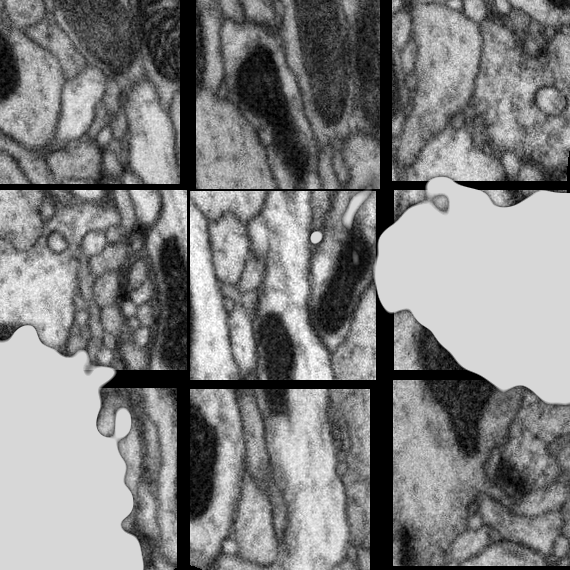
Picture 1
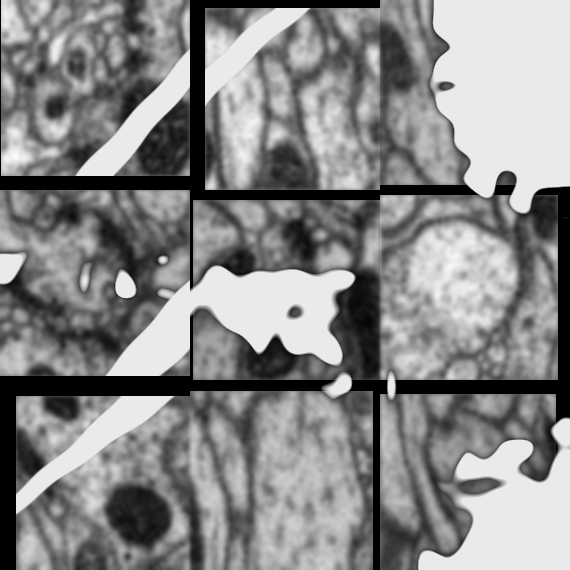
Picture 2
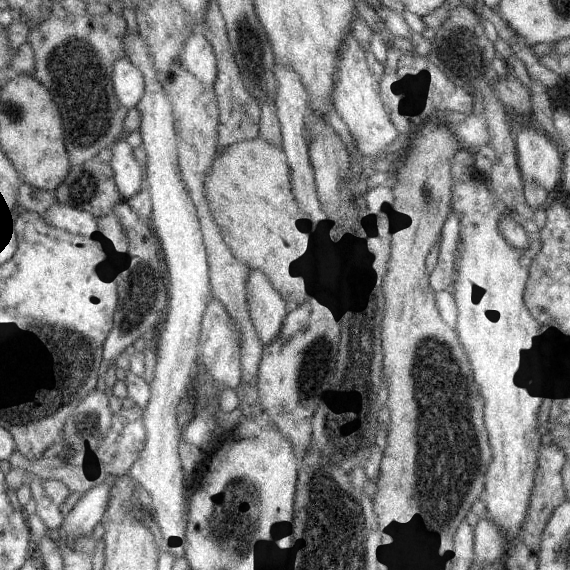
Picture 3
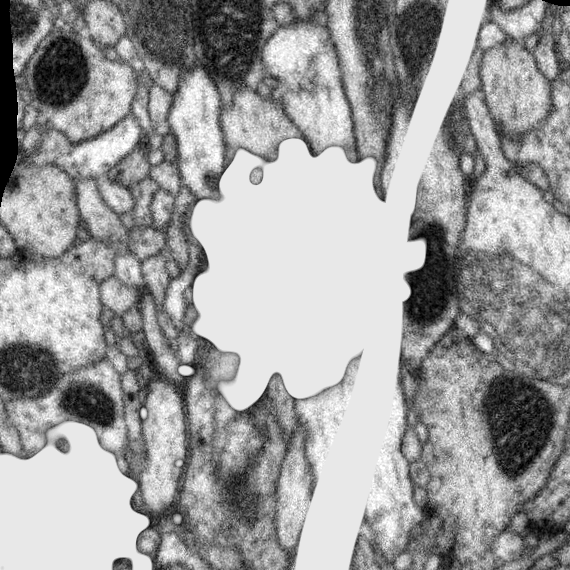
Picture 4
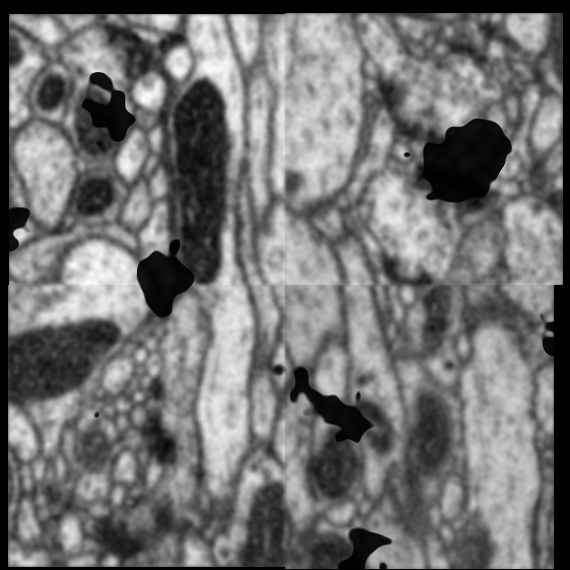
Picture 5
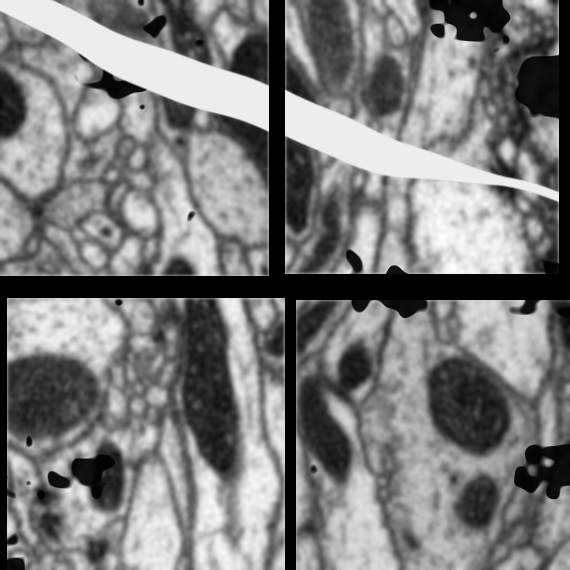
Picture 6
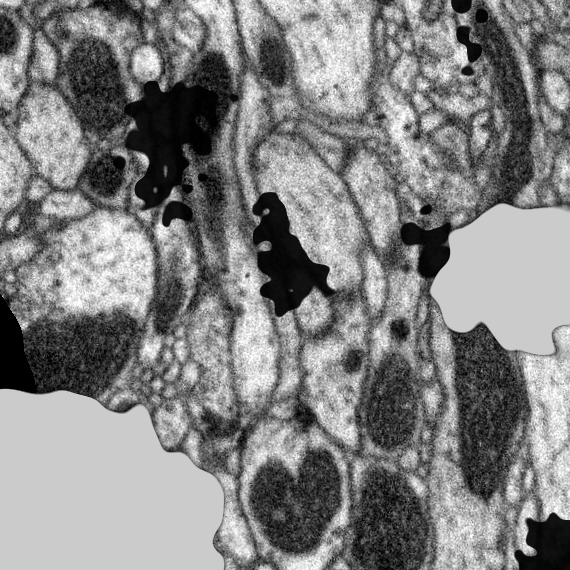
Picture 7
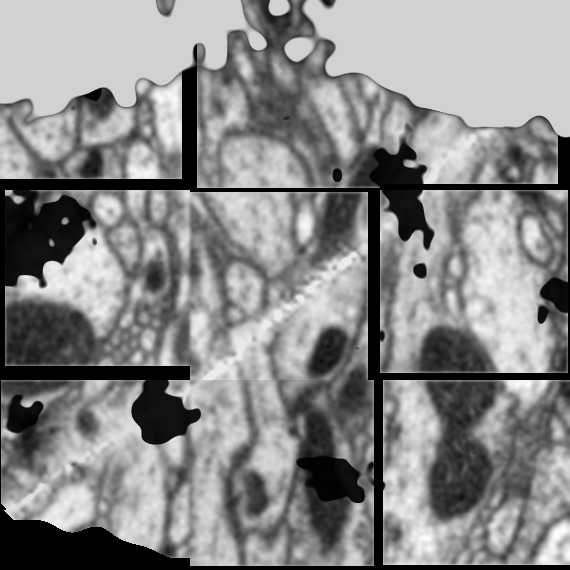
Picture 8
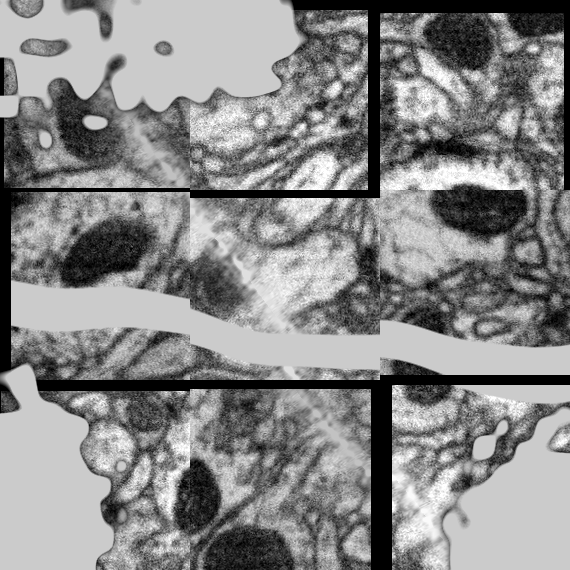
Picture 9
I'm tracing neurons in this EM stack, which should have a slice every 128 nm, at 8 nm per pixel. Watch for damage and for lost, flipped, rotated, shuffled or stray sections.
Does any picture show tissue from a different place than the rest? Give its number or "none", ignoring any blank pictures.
9

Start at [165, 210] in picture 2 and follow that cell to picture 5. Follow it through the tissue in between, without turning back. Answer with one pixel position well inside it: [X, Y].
[528, 22]

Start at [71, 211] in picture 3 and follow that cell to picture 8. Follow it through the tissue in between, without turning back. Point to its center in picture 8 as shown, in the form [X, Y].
[109, 210]

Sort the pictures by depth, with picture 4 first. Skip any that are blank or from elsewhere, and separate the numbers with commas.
4, 1, 6, 8, 3, 7, 5, 2

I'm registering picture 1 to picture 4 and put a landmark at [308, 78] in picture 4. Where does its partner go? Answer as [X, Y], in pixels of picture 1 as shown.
[256, 56]

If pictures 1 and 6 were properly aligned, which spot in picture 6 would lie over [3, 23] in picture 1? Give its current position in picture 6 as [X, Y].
[8, 46]

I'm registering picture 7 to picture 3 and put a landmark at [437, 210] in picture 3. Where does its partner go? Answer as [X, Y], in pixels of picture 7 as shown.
[459, 169]

